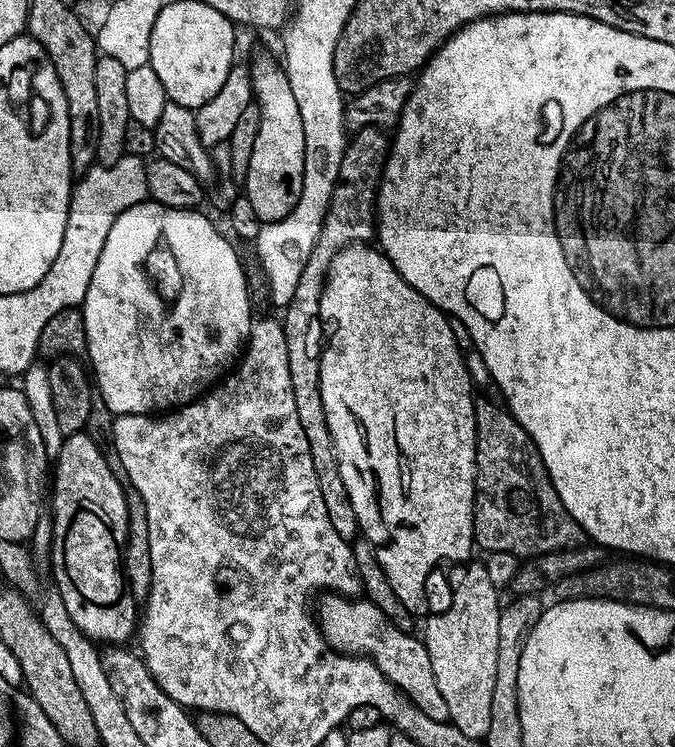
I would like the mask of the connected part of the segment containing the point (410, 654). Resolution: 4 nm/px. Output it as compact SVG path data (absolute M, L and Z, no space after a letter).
M331 590L325 591L320 598L317 604L315 601L314 616L321 634L335 652L371 658L378 670L382 670L390 683L403 692L415 708L422 710L426 718L448 720L446 702L438 691L438 682L434 682L430 654L423 639L416 637L415 640L412 632L398 630L398 626L388 621L386 614L366 598L349 598Z

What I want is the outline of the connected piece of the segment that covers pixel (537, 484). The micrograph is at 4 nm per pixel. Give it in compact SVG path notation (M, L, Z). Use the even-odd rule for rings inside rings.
M476 400L476 505L472 508L472 535L485 553L509 552L521 558L550 554L558 550L582 548L589 543L587 534L570 518L558 490L548 477L546 466L526 430L512 417L507 407L492 400Z

